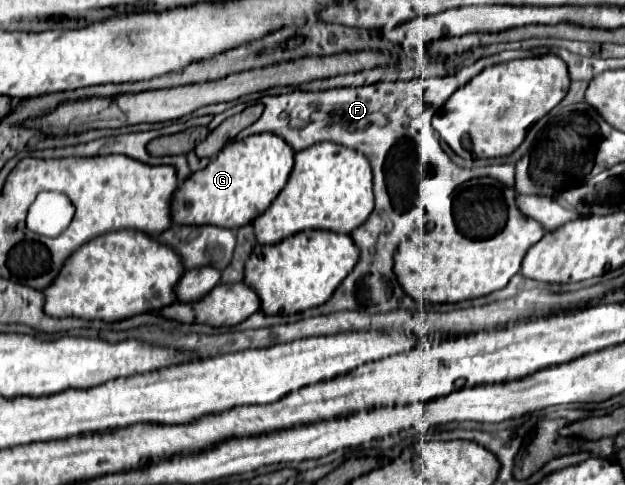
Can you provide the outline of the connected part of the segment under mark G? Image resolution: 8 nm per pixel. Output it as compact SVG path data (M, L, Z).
M260 133L242 141L232 141L202 171L198 171L198 175L192 175L186 181L182 181L182 185L178 187L178 197L172 199L172 221L178 225L216 225L226 229L238 229L242 225L248 225L258 215L262 215L268 209L268 205L276 199L276 195L282 191L292 171L292 163L292 147L288 147L288 143L284 143L280 137L272 133Z

